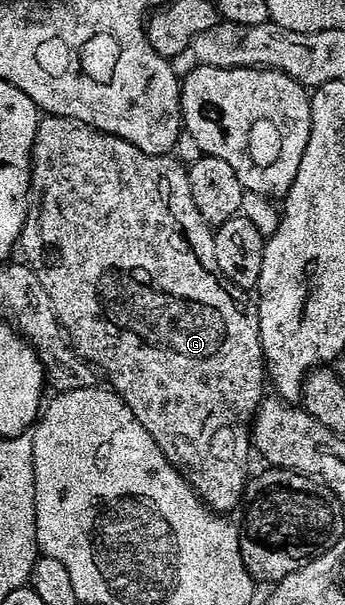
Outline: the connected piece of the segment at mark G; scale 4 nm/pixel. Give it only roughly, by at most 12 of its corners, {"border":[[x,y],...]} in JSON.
{"border":[[44,115],[22,259],[216,514],[264,399],[254,299],[175,308],[174,155]]}

